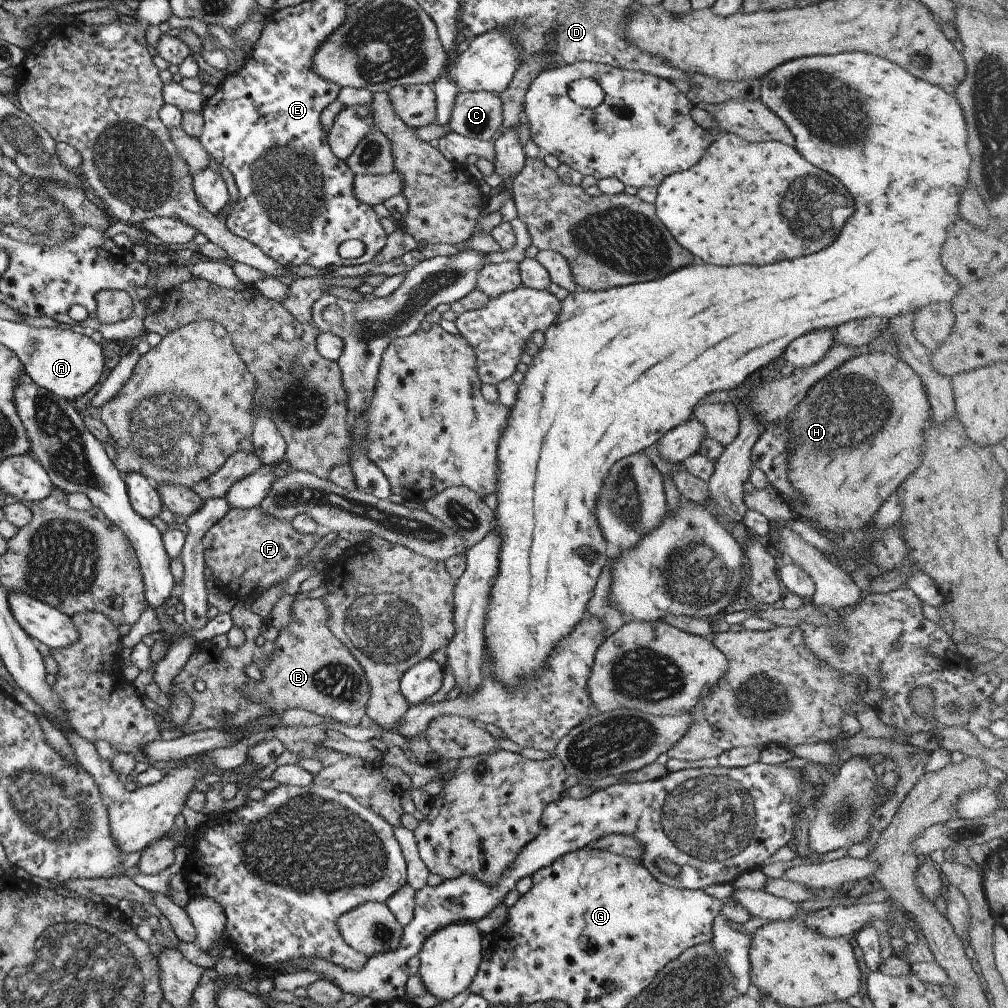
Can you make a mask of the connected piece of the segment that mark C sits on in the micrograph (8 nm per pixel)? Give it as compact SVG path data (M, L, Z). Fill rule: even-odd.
M490 91L460 92L453 100L447 125L465 138L493 141L501 128L502 108L499 94Z

